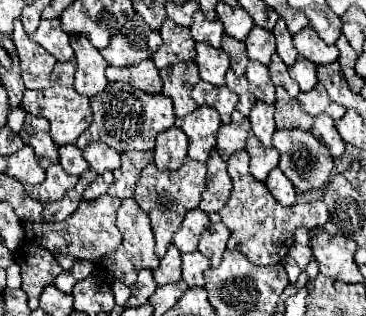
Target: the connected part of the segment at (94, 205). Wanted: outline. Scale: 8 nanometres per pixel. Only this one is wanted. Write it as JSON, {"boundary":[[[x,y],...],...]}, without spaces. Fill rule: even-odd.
{"boundary":[[[104,194],[98,200],[90,200],[90,202],[82,200],[78,210],[62,222],[22,222],[22,228],[26,232],[24,234],[26,242],[42,244],[42,248],[48,248],[64,270],[70,270],[74,260],[78,258],[100,264],[104,256],[114,252],[122,244],[122,232],[116,226],[118,204],[120,204],[118,198]]]}

